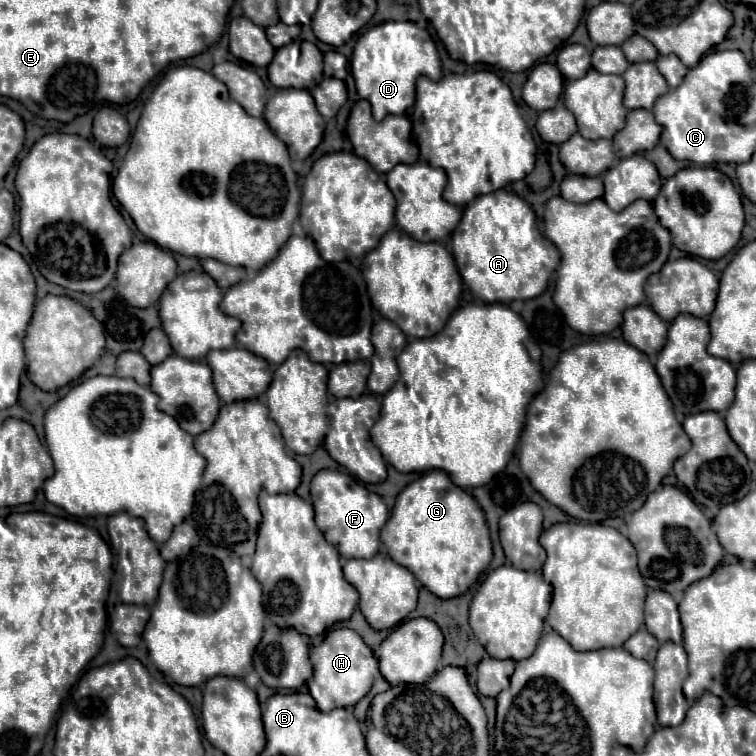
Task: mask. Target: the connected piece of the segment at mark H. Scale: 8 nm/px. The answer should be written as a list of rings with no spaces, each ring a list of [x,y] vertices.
[[[352,629],[328,631],[324,641],[310,651],[310,661],[314,667],[314,677],[308,681],[308,689],[320,711],[332,711],[334,707],[354,707],[370,691],[378,671],[378,661],[370,647]]]

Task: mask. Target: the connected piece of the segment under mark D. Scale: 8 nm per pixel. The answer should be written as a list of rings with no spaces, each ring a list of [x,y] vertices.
[[[388,21],[370,27],[358,37],[352,53],[352,77],[358,95],[370,101],[376,121],[386,115],[402,115],[414,105],[414,85],[420,75],[432,81],[442,77],[438,51],[426,29],[410,21]]]

